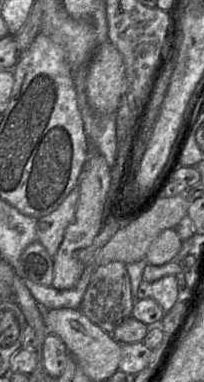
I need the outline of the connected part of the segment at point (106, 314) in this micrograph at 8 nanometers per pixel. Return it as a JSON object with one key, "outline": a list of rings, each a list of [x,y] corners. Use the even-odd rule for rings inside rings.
{"outline":[[[114,261],[96,268],[84,293],[79,310],[94,324],[107,333],[132,314],[134,298],[130,277],[123,262]]]}

